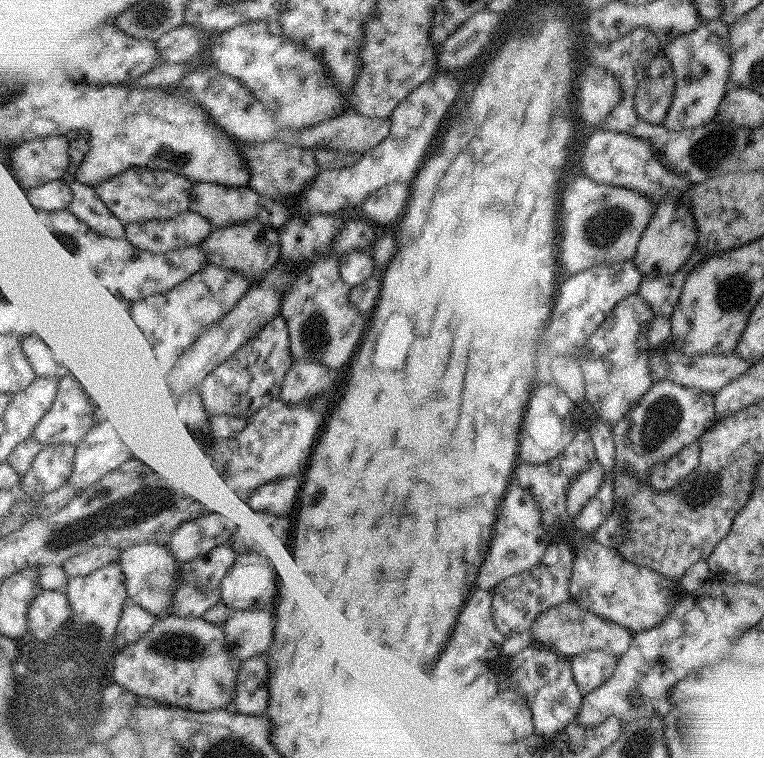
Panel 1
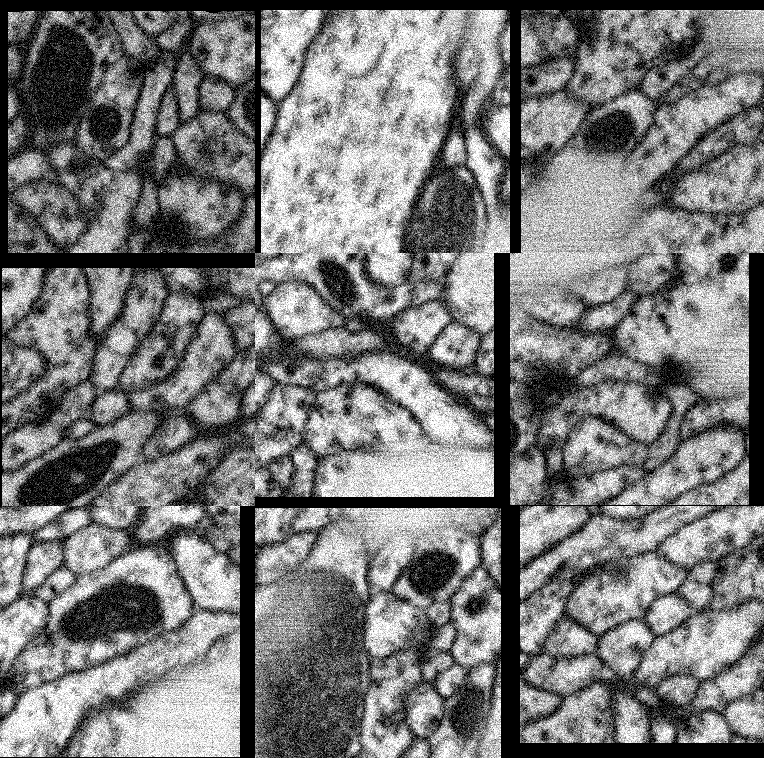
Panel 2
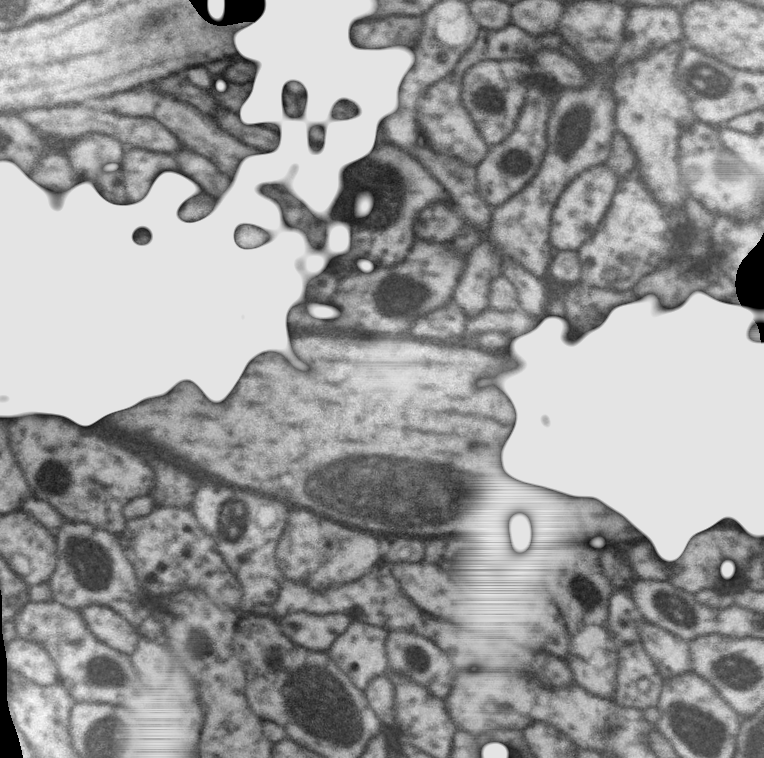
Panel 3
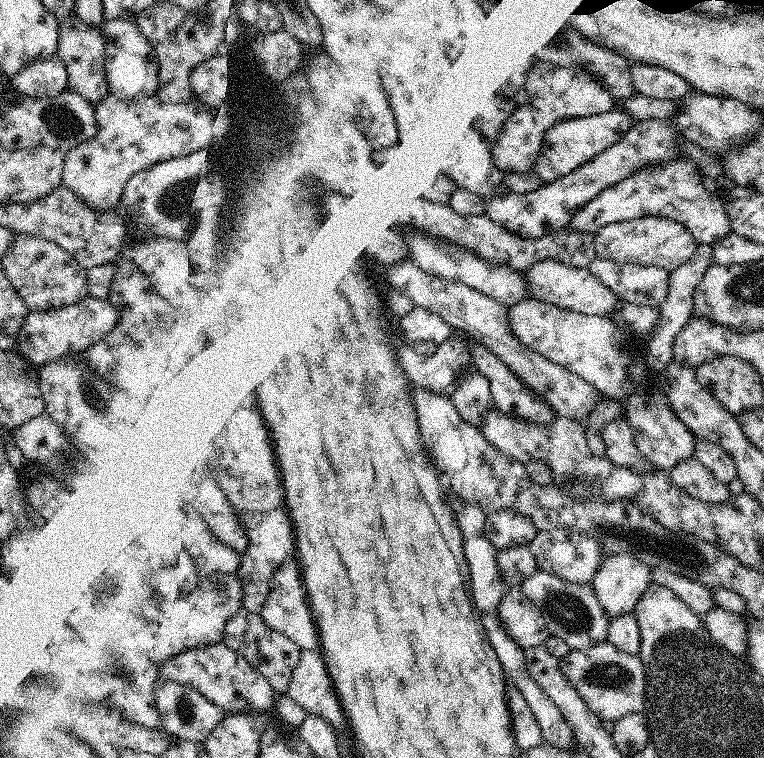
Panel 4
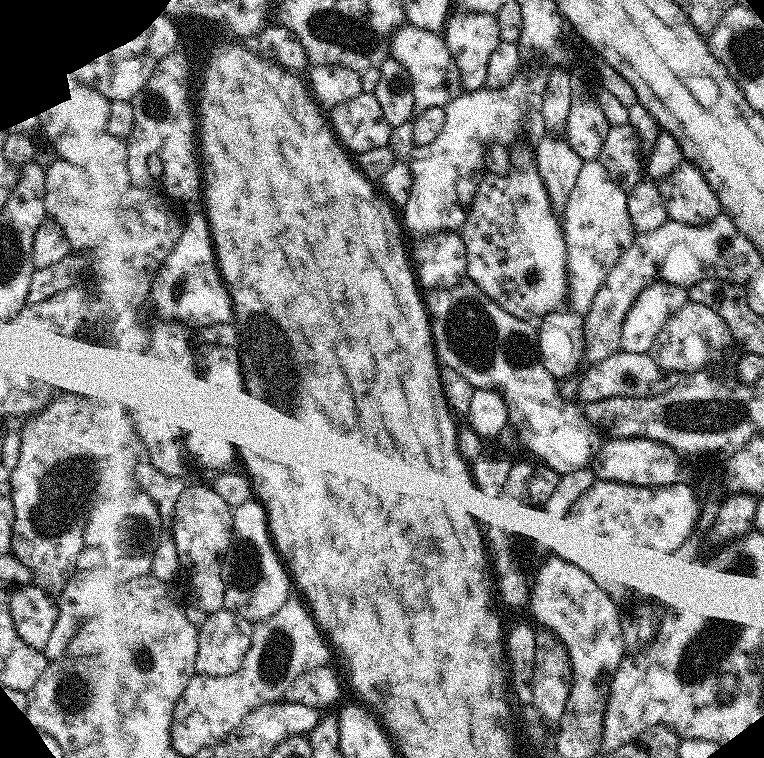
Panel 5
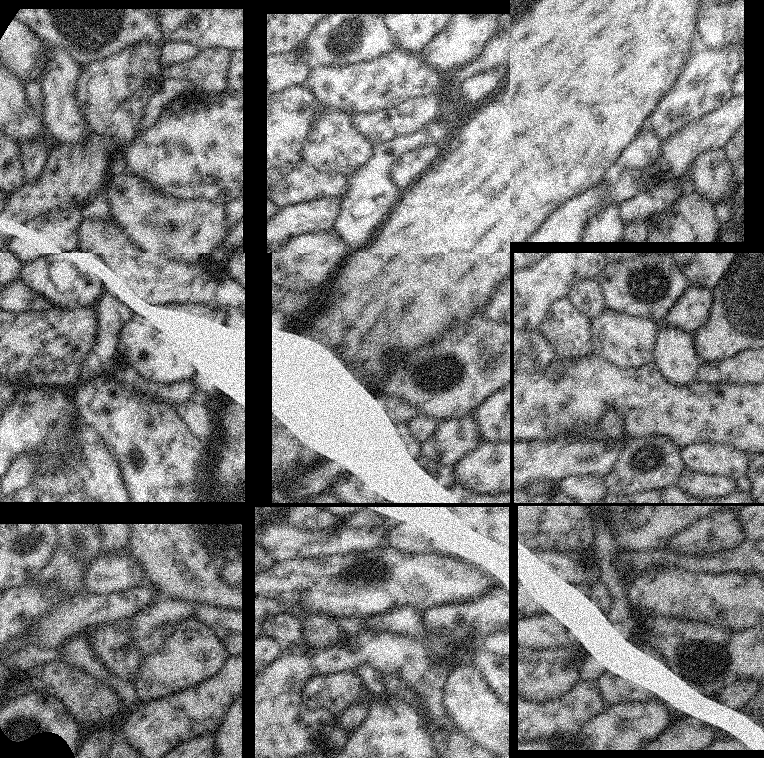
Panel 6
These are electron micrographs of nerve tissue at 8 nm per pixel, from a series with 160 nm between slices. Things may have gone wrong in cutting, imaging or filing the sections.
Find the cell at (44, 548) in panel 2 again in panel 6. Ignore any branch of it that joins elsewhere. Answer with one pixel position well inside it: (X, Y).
(450, 441)

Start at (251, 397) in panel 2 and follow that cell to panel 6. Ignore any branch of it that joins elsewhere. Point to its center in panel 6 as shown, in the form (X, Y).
(114, 571)

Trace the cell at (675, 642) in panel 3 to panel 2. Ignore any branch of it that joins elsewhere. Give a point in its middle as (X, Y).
(216, 96)

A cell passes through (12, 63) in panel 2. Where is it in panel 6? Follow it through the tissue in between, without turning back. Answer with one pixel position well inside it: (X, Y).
(113, 643)

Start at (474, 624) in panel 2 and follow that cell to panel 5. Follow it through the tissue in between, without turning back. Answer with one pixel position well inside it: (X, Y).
(359, 124)

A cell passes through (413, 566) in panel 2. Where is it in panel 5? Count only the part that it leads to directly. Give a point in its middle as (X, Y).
(393, 91)

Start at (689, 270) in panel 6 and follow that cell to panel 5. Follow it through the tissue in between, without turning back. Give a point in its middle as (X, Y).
(346, 14)

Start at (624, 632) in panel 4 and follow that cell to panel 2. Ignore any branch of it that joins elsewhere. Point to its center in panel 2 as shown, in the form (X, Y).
(384, 571)

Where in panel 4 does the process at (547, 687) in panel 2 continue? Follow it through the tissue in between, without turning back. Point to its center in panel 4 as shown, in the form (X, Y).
(690, 477)

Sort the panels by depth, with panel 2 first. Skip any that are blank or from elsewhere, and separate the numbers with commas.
2, 6, 4, 1, 5, 3

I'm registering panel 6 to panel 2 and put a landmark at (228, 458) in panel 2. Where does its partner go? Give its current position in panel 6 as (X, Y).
(177, 542)

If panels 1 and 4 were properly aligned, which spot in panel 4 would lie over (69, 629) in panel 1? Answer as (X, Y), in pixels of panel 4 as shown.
(689, 658)

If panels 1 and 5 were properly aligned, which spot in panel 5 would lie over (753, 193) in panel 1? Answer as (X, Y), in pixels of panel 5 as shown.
(192, 746)

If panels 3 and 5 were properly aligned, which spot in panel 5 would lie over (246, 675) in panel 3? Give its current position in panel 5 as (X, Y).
(50, 419)

